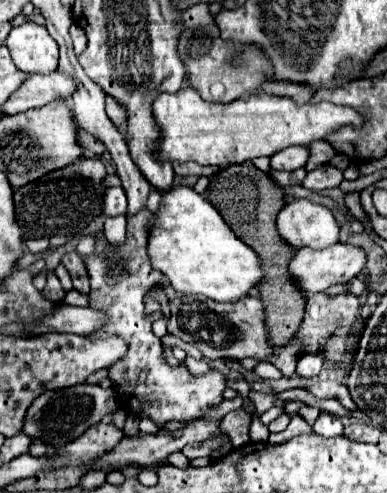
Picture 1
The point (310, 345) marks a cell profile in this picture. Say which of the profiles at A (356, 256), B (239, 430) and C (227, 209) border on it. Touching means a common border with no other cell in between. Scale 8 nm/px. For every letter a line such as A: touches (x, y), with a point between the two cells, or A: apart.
A: touches (315, 293)
B: apart
C: touches (302, 318)

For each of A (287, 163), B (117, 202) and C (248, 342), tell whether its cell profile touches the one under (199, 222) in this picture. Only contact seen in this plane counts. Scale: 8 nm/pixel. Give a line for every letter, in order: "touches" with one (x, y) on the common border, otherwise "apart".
A: apart
B: apart
C: touches (214, 299)

